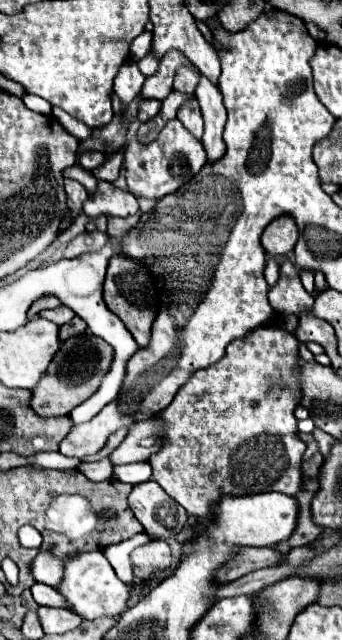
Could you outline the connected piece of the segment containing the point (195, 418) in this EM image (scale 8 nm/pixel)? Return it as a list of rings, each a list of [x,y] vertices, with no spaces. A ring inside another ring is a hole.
[[[260,326],[256,330],[252,330],[250,334],[246,334],[244,338],[238,338],[234,342],[230,342],[226,346],[226,354],[222,360],[218,360],[216,364],[204,368],[204,370],[198,370],[194,372],[188,382],[178,390],[178,394],[174,396],[172,404],[162,410],[158,416],[158,420],[162,422],[162,448],[150,456],[150,466],[152,466],[152,476],[154,480],[178,502],[186,508],[188,514],[194,514],[196,518],[200,520],[210,520],[212,518],[212,506],[216,504],[216,498],[220,498],[220,494],[236,494],[236,496],[244,496],[244,494],[256,494],[256,492],[282,492],[282,494],[296,494],[300,492],[300,486],[302,486],[302,472],[300,472],[300,466],[302,466],[302,454],[306,450],[306,444],[296,436],[296,418],[294,418],[294,408],[300,404],[300,384],[298,384],[298,340],[288,334],[286,330],[276,327]],[[278,378],[282,382],[286,382],[284,388],[272,388],[272,380]]]

